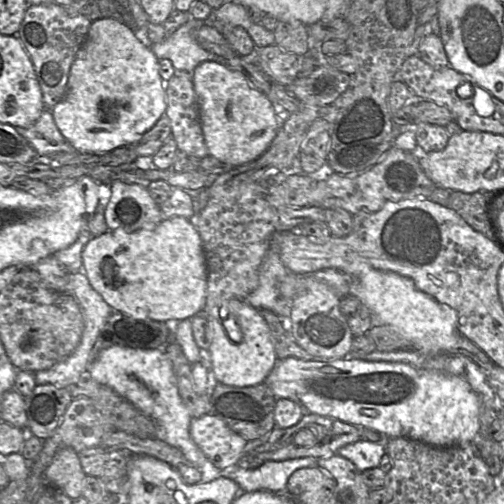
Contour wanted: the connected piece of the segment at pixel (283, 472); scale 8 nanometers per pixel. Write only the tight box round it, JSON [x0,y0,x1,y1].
[220,457,318,494]

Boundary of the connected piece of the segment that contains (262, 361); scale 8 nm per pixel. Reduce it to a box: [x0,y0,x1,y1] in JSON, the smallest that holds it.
[206,298,278,387]

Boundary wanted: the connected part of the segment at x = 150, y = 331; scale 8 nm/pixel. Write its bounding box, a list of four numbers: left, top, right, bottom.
[89,311,175,364]

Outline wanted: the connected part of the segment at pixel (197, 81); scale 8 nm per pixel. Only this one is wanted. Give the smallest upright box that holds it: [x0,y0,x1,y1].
[190,61,279,168]

